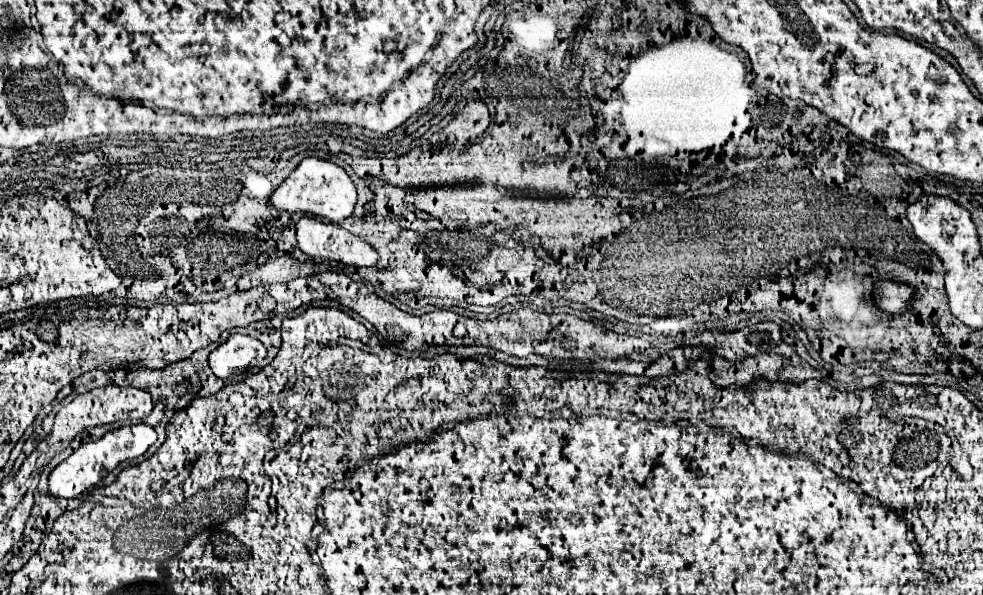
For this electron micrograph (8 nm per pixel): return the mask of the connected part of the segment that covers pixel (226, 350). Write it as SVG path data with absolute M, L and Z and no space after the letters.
M232 334L224 344L210 352L210 368L218 378L228 378L236 370L258 366L266 356L266 348L260 340Z

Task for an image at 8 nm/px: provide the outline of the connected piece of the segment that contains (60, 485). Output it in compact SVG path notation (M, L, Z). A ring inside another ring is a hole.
M132 424L132 426L122 426L116 430L110 430L100 440L80 446L70 458L60 462L48 476L48 490L52 496L58 496L58 498L76 498L84 490L96 486L120 462L142 456L154 442L156 442L156 432L148 424Z

